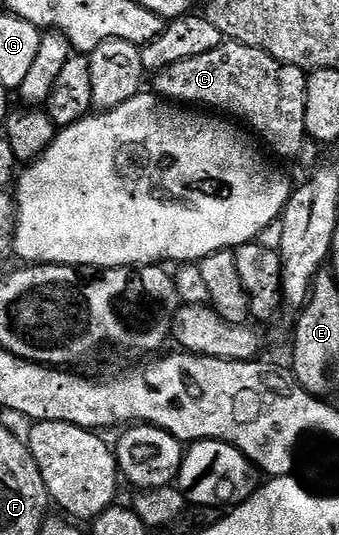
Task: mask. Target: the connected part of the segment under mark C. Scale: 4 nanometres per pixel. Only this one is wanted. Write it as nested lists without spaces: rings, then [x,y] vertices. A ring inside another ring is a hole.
[[[224,40],[213,52],[154,71],[153,90],[166,101],[230,116],[250,127],[260,139],[263,137],[271,145],[272,155],[298,159],[308,141],[305,128],[307,75],[308,71],[279,62],[257,48]]]

